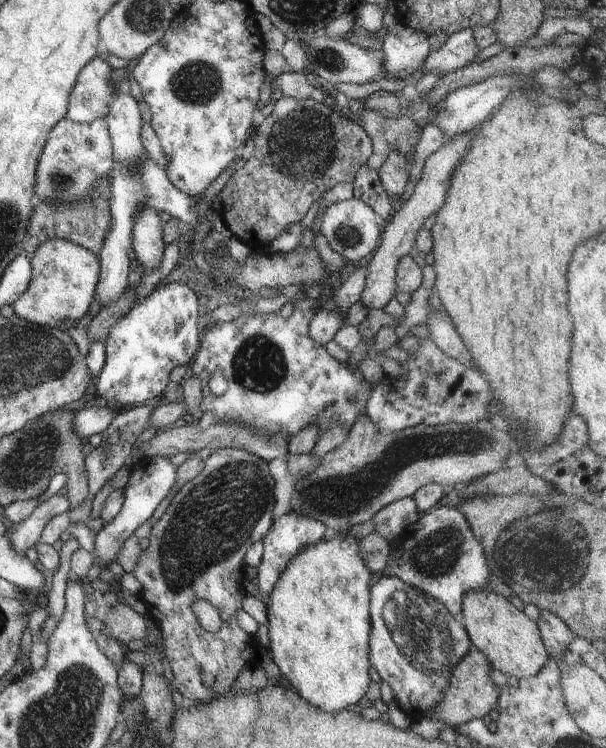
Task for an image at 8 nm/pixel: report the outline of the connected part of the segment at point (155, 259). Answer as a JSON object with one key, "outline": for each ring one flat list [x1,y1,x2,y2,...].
{"outline":[[144,206,140,208,134,220,132,228,132,249,136,252,138,264,145,273,156,270,162,262,164,247,166,246,162,236,163,222,154,208]]}

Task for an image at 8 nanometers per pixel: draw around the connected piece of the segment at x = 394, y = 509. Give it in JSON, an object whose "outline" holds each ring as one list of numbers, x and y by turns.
{"outline":[[404,497,395,500,381,508,371,518,374,531,382,534,388,542,401,536,404,528,419,519,419,510,413,497]]}

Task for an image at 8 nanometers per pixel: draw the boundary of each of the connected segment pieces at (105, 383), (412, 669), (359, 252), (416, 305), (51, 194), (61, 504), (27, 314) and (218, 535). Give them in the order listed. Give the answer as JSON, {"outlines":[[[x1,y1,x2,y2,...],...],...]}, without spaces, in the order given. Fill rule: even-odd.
{"outlines":[[[172,282,158,290,154,289,144,300,136,302,128,314,122,316,108,333,105,342,106,364,98,373,97,393,117,408,158,402,168,386,170,372,176,366,187,367,199,350,203,330,198,326,198,321,202,313,194,290,178,282]],[[389,573,372,586,369,611,372,666,392,688,395,702,411,722,432,719,432,710,448,690,451,670,469,651,467,630,440,600]],[[352,197,336,201,325,209,319,232,326,238,334,252,344,256,346,261,358,264,378,248,382,238,382,227,383,223,377,214,360,198]],[[427,264,422,269,422,284,420,288,411,293,411,301,405,307,404,320,395,327,400,340,410,335,410,330,417,324,427,322,429,306,428,296,432,293,435,284,435,268]],[[64,117,52,127,36,169,35,201,74,206,94,190,94,184,113,169,112,137,105,119,78,123]],[[54,494,37,506,32,514,20,523,7,523,8,538,18,554,26,554,30,546,40,539,44,527,58,514,71,508,68,496]],[[53,238,41,244,30,258,32,280,13,304,15,315,50,328,63,328,66,320,80,320,96,294,101,269,99,256,74,242]],[[220,447,213,449,212,453,205,460,205,467,196,478,189,480,179,489,177,494,172,498,170,505,165,510,160,519,153,525,150,532,150,546,141,552,138,558,138,563,136,568,132,571,132,574,136,576,136,580,142,585,139,598,146,604,148,615,154,619,157,623,158,628,161,630,161,636,164,640,164,653,170,663,170,668,172,669,172,678,174,686,181,692,184,696,185,701,188,703,197,701,206,701,216,698,216,696,224,696,230,692,230,689,234,685,234,681,240,676,240,672,250,664,255,664,258,662,260,657,259,649,260,645,258,640,254,635,244,632,238,624,238,618,236,618,236,612,242,609,242,600,245,595,248,595,246,589,248,583,246,581,246,574,244,571,243,564,245,562,245,554,248,548,258,542,258,540,263,540,264,535,270,530,273,524,272,516,276,500,274,499,274,479,271,478,270,472,268,471,268,463,262,460,259,456,252,454,251,452,246,452,242,448,233,447],[196,600,208,600,220,614,222,620,222,626,220,630,216,632,208,632,200,626,194,610,192,610,192,604]]]}

